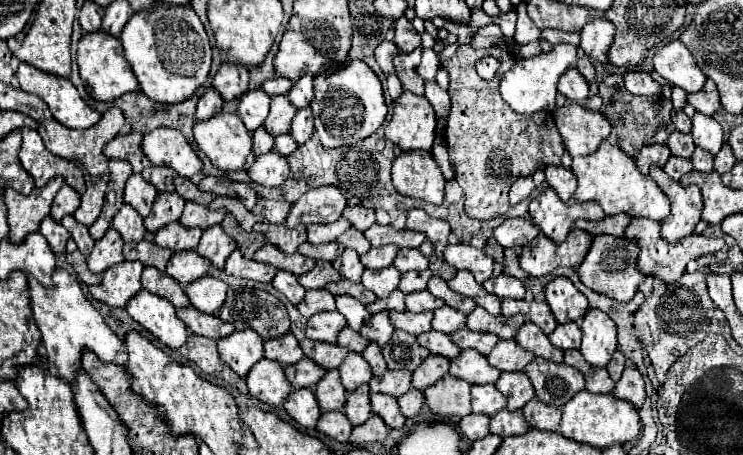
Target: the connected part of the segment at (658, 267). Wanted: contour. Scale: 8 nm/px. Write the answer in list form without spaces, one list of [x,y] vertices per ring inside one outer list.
[[[633,218],[631,224],[627,226],[627,232],[625,232],[625,238],[633,240],[637,246],[639,246],[639,258],[637,258],[637,270],[645,276],[655,276],[663,282],[677,282],[683,272],[685,272],[685,266],[689,260],[695,260],[695,258],[701,258],[705,254],[715,254],[717,250],[721,250],[725,246],[723,238],[705,238],[705,236],[699,236],[699,234],[693,234],[689,238],[683,238],[681,242],[677,244],[669,244],[661,238],[659,234],[659,224],[653,222],[653,220],[647,220],[647,218]]]

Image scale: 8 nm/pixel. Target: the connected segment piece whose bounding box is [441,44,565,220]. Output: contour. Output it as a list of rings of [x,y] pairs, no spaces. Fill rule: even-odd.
[[[469,44],[459,46],[459,50],[453,54],[451,60],[443,62],[441,66],[447,68],[451,82],[449,82],[449,96],[451,96],[451,112],[447,120],[447,152],[449,158],[457,170],[457,182],[459,186],[465,186],[465,214],[477,220],[491,220],[509,210],[509,188],[517,182],[521,176],[533,176],[535,170],[545,166],[559,166],[561,156],[565,152],[559,130],[553,122],[553,116],[549,112],[537,112],[533,116],[523,116],[513,112],[499,94],[499,82],[505,70],[509,70],[515,64],[515,58],[501,48],[489,48],[489,50],[473,50]],[[485,54],[495,54],[501,62],[497,74],[493,80],[483,80],[475,72],[475,62],[483,58]]]

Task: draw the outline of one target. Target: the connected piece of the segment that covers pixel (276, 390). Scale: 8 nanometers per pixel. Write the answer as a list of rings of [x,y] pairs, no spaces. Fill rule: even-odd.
[[[263,358],[253,366],[253,370],[247,374],[247,388],[253,398],[259,402],[279,406],[285,402],[289,392],[293,392],[293,386],[285,378],[283,366],[279,362]]]

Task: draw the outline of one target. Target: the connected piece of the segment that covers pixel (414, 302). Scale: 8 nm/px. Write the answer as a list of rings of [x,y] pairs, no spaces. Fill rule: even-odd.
[[[427,290],[425,292],[413,292],[413,294],[407,294],[405,298],[405,304],[407,304],[407,310],[409,312],[433,312],[437,308],[435,304],[435,296],[429,294]]]

